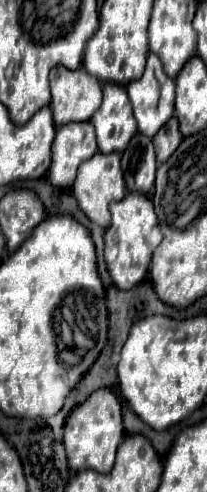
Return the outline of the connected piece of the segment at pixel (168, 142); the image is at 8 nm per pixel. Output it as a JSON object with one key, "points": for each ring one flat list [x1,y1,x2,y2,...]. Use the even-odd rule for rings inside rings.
{"points":[[172,115,170,121,154,135,158,163,164,163,178,149,180,141,182,141,182,133,180,133,180,125,178,125,178,117]]}

